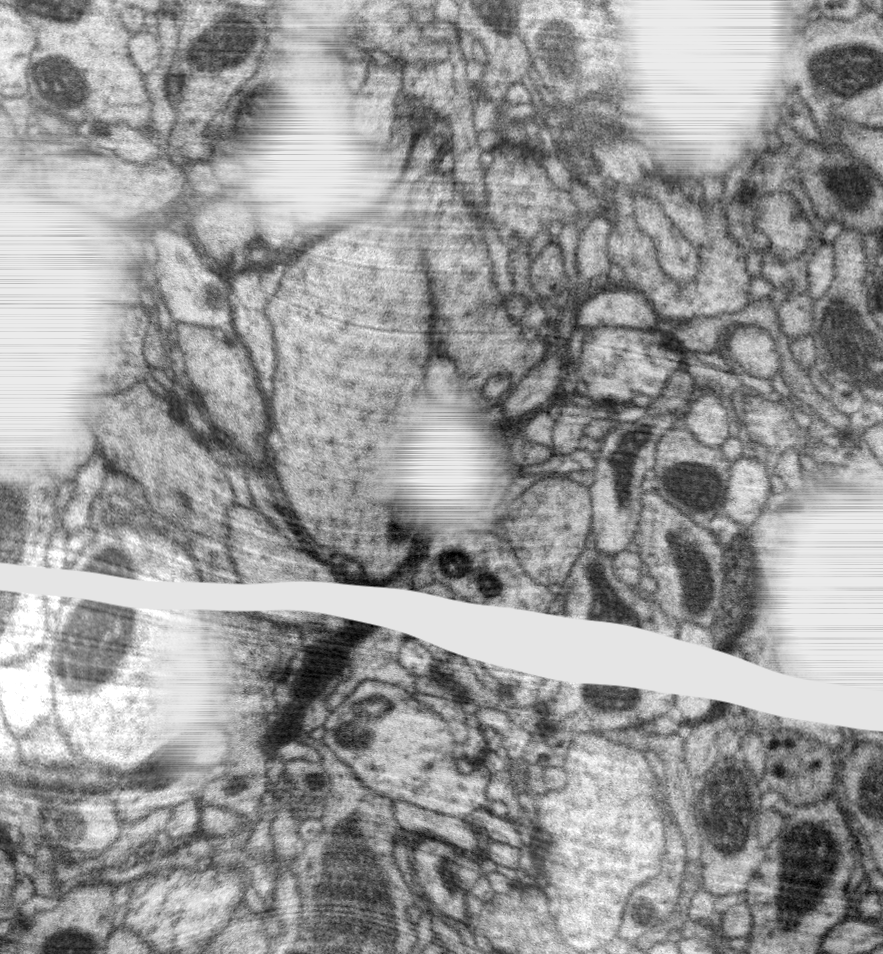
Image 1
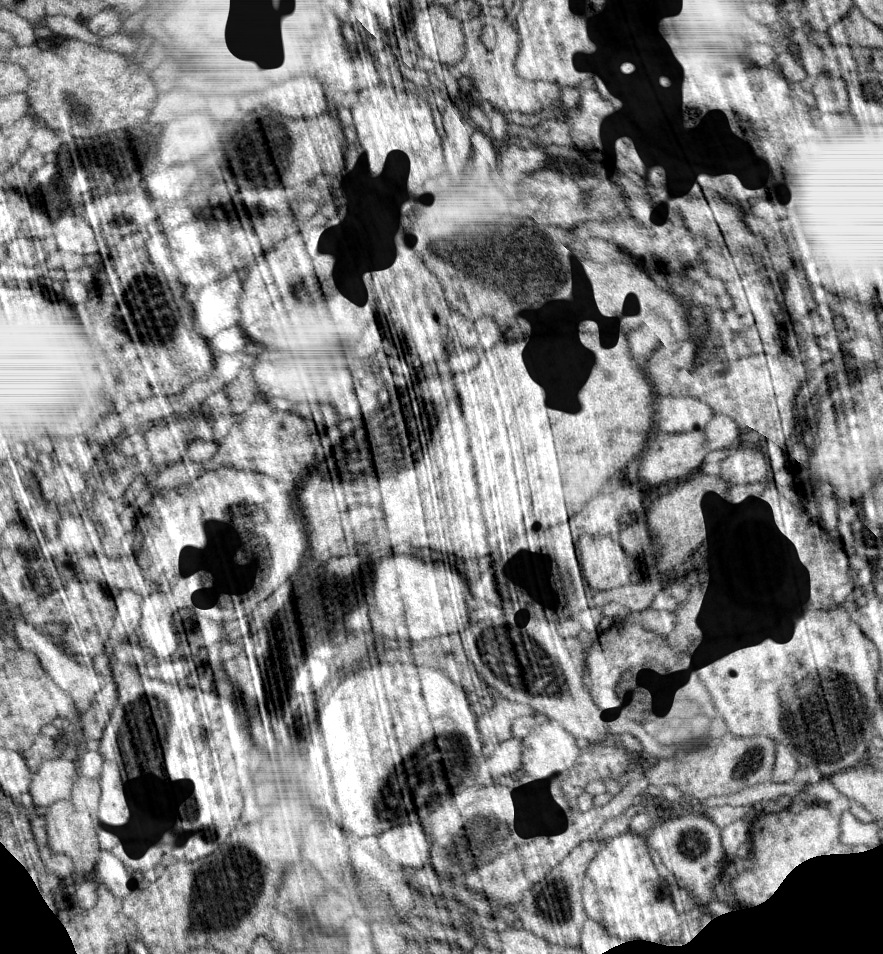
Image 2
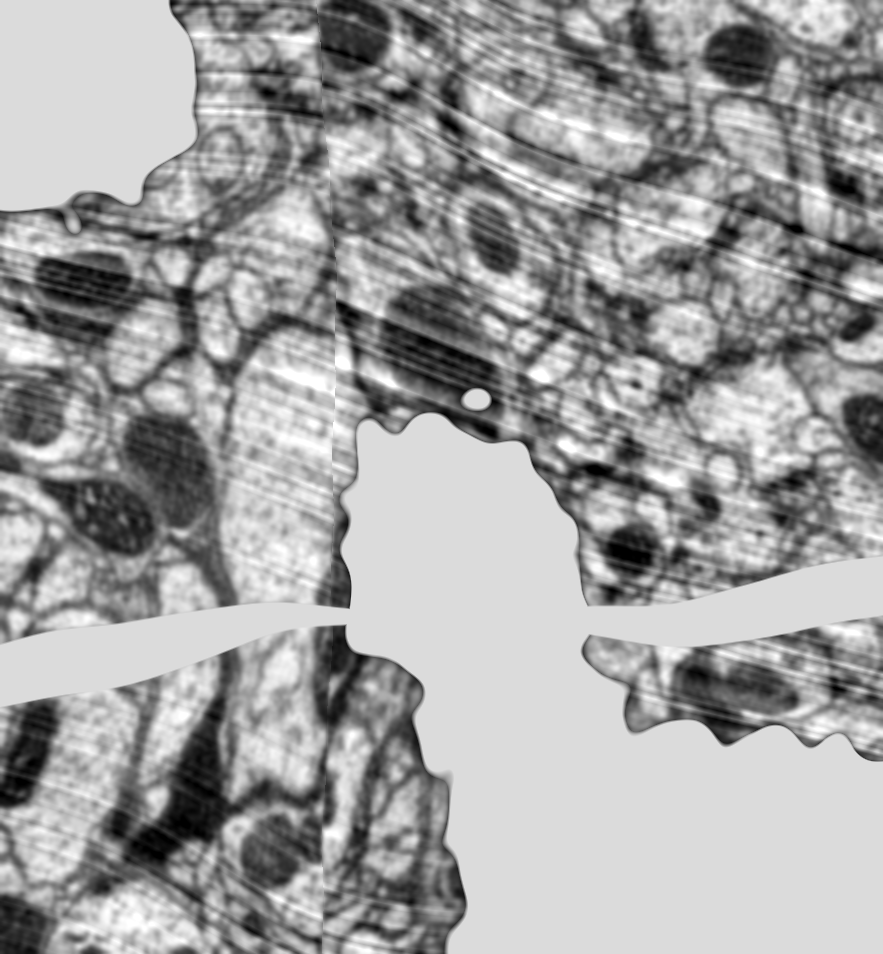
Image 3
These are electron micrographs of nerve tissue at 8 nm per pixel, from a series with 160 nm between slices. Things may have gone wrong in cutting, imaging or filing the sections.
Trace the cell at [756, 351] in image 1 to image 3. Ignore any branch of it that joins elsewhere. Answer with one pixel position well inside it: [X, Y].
[687, 330]

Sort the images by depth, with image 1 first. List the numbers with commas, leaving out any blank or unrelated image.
1, 2, 3

